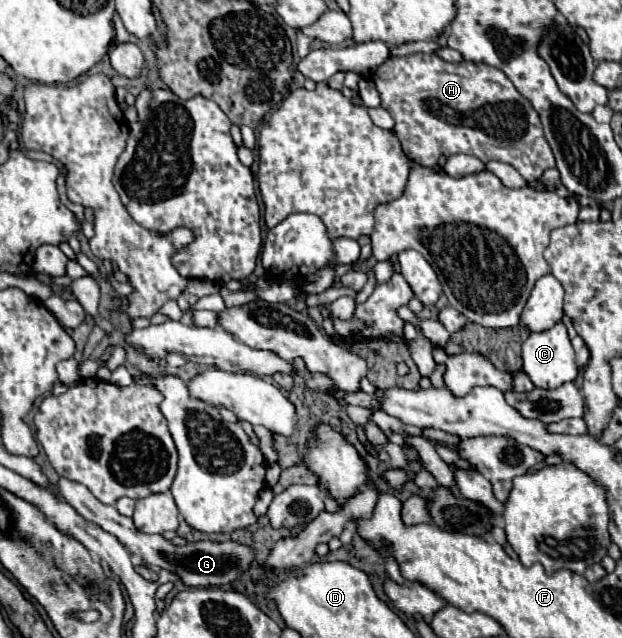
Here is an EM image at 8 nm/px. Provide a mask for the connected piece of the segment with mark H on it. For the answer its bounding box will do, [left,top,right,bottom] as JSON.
[373,54,555,180]

